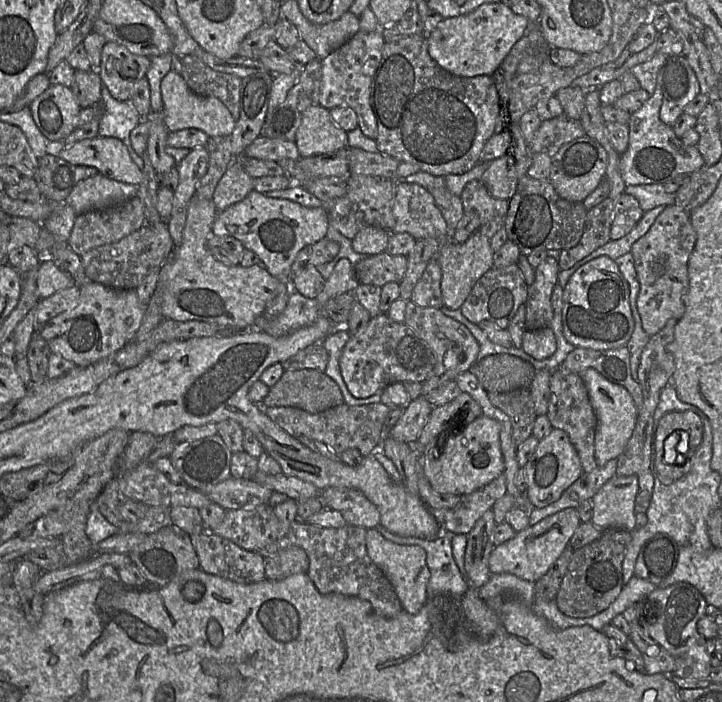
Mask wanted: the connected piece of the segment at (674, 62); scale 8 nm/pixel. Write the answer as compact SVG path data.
M668 56L660 67L656 86L662 92L660 120L672 126L685 106L700 93L695 72L684 56Z

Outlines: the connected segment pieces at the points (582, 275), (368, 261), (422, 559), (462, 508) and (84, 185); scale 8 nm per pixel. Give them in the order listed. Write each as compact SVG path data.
M600 256L573 273L564 287L562 324L565 338L576 347L610 350L626 346L635 321L630 307L629 284L614 260Z
M386 251L368 256L354 265L359 283L382 287L388 282L400 283L407 269L407 257Z
M369 528L366 531L366 551L391 583L402 609L408 614L418 613L427 601L427 583L430 578L425 550L418 545L393 543L384 538L376 528Z
M503 472L480 489L459 495L461 500L454 508L429 510L444 533L468 534L483 513L506 493Z
M101 173L80 181L65 199L77 215L104 209L137 195L138 186L110 179Z

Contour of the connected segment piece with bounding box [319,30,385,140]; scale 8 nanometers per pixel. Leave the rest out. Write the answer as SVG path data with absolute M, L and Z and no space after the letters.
M359 30L347 42L321 60L319 105L328 110L339 106L350 107L357 115L358 126L363 134L374 140L377 137L377 121L370 105L370 87L381 61L384 43L380 30L372 32Z

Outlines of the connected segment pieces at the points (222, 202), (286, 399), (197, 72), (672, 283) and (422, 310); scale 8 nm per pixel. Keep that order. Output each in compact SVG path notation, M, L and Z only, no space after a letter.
M235 159L219 180L212 197L218 212L243 200L254 190L254 179L246 173L240 159Z
M310 369L284 371L280 379L270 387L268 395L261 406L266 407L295 407L309 413L319 413L335 406L342 405L344 398L336 382L324 372Z
M193 54L173 56L172 69L183 77L192 92L218 98L235 121L239 118L242 78L216 71Z
M669 205L656 218L649 231L632 246L630 253L640 284L637 308L643 329L649 336L662 330L670 319L679 320L685 313L685 298L689 290L688 260L696 238L688 211L677 205Z
M409 300L406 302L404 324L428 344L435 357L435 365L431 375L421 383L421 396L426 396L448 381L454 381L460 373L469 371L472 365L477 362L479 353L477 340L463 324L444 315L440 309L420 307Z

